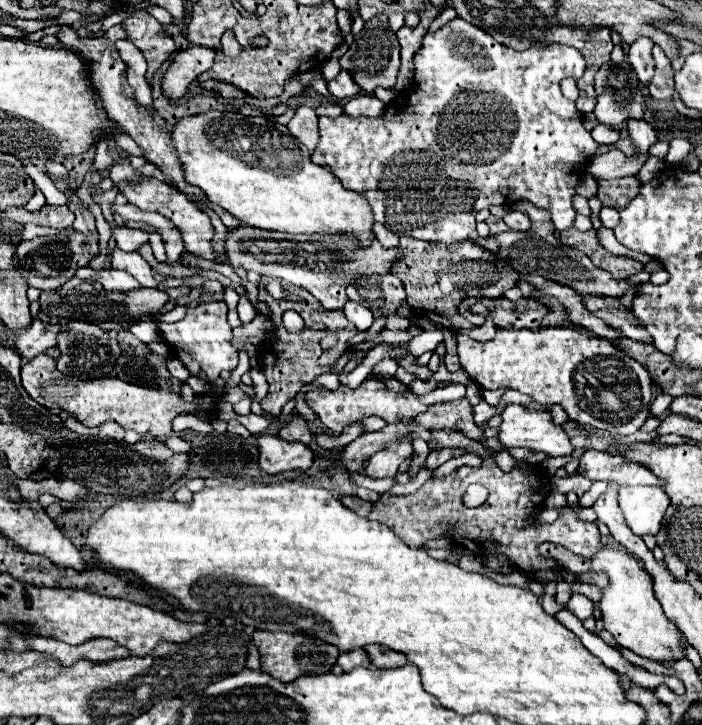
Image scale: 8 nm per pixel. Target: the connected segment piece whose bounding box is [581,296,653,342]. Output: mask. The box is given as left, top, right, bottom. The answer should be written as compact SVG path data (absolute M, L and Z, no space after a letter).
M581 296L581 298L591 314L607 322L611 328L619 330L623 336L637 342L653 342L651 334L639 328L641 322L617 298L611 296Z

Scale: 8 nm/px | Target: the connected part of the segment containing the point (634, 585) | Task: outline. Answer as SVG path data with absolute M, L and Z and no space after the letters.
M609 544L603 546L595 556L591 556L589 564L591 564L589 570L591 574L599 574L599 572L607 574L609 584L603 588L603 596L597 602L597 606L605 630L615 636L617 644L651 660L669 660L669 658L685 656L681 648L681 632L663 614L663 608L653 594L649 574L629 552Z

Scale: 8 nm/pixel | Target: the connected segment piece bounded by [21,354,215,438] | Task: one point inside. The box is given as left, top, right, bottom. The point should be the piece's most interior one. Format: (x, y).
(93, 402)

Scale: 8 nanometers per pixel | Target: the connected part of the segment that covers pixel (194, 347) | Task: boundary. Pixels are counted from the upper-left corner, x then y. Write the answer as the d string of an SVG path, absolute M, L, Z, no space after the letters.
M209 302L199 304L197 308L189 308L187 316L179 322L157 322L157 330L163 340L175 350L177 358L187 366L191 376L197 376L199 380L205 378L205 382L215 382L221 372L231 372L239 362L237 348L231 344L233 334L227 322L225 302Z

